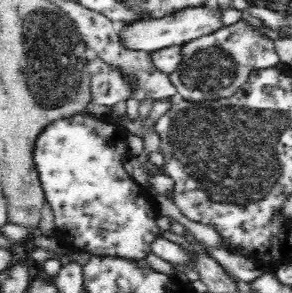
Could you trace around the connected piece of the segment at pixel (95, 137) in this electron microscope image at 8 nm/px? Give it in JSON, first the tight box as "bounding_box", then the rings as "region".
{"bounding_box":[34,110,160,260],"region":[[[83,110],[81,113],[51,123],[38,138],[37,147],[34,150],[34,161],[39,171],[43,190],[47,196],[46,201],[51,205],[51,209],[53,209],[56,229],[63,232],[63,236],[71,236],[71,240],[73,241],[71,242],[72,249],[87,251],[91,255],[97,256],[119,256],[132,260],[145,259],[152,252],[151,244],[153,240],[156,240],[160,236],[160,227],[157,225],[159,211],[157,211],[157,202],[155,202],[155,197],[151,193],[151,188],[140,185],[126,171],[126,160],[130,157],[127,150],[127,143],[125,143],[125,139],[127,138],[126,133],[125,127],[111,122],[109,118],[94,117],[88,111]]]}

